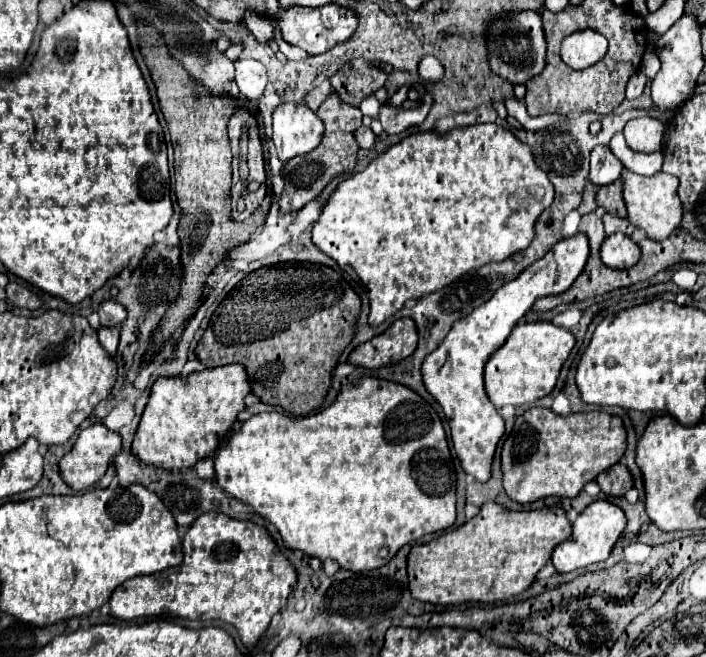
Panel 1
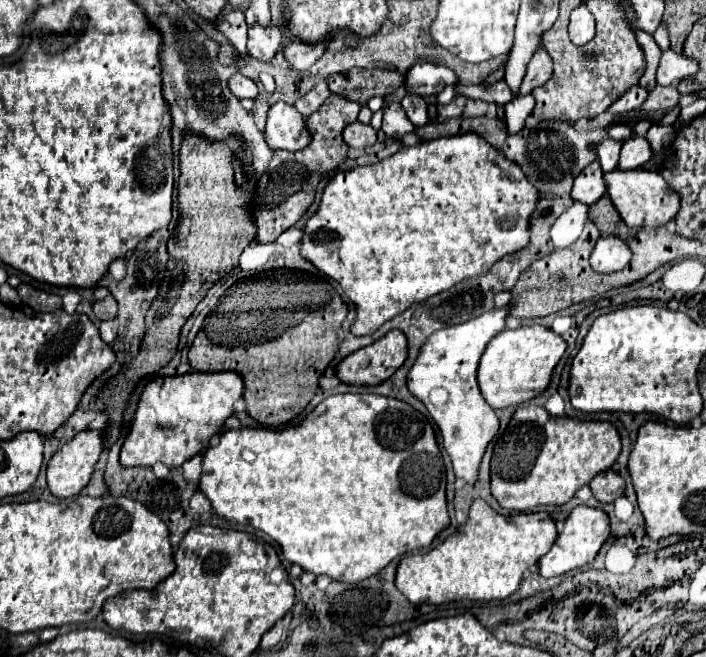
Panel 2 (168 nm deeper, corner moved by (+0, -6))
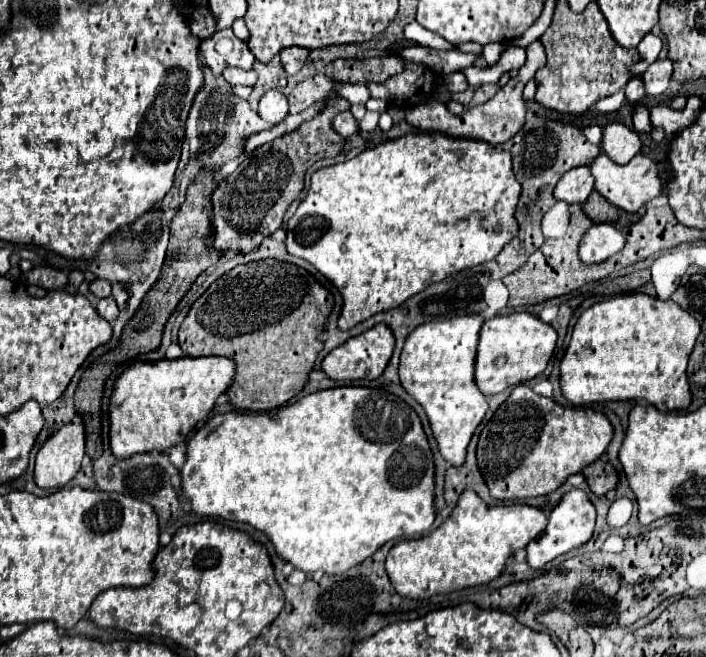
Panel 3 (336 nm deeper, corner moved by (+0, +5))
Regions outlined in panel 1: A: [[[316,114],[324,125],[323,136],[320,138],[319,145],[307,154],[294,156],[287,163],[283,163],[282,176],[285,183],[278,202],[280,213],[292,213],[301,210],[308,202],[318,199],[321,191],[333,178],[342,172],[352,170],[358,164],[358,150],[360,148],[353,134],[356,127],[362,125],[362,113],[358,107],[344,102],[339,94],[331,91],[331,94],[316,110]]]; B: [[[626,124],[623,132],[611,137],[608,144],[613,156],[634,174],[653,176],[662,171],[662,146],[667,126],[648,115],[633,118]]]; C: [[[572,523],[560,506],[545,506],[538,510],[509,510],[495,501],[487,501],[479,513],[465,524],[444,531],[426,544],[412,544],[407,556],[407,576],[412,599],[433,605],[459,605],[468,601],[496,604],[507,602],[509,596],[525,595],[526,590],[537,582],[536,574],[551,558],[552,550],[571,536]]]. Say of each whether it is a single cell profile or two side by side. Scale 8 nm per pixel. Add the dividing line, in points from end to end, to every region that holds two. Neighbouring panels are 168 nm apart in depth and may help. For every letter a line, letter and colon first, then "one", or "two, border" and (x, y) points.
A: one
B: two, border (623, 131), (626, 144), (635, 152), (661, 151)
C: one

